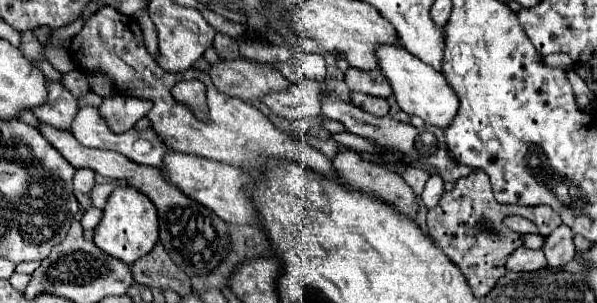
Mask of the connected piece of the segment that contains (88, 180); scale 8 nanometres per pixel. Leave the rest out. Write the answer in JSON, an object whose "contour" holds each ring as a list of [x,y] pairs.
{"contour":[[[77,168],[75,172],[75,178],[73,178],[73,192],[81,204],[81,210],[87,210],[89,208],[89,190],[93,188],[95,184],[95,172],[93,170],[85,170],[85,168]]]}

